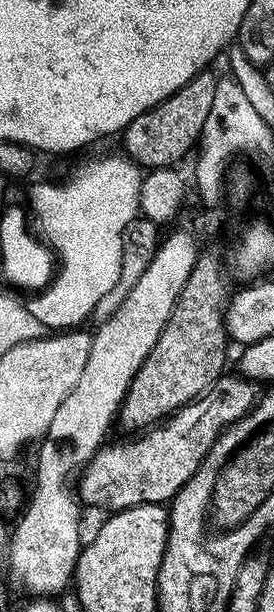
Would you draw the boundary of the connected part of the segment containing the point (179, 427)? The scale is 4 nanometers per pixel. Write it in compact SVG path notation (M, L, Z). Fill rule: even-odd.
M235 372L224 373L195 401L182 406L170 418L140 433L132 442L103 444L78 475L77 497L84 507L100 506L106 512L127 510L141 504L167 504L201 468L209 448L257 401L256 383Z

